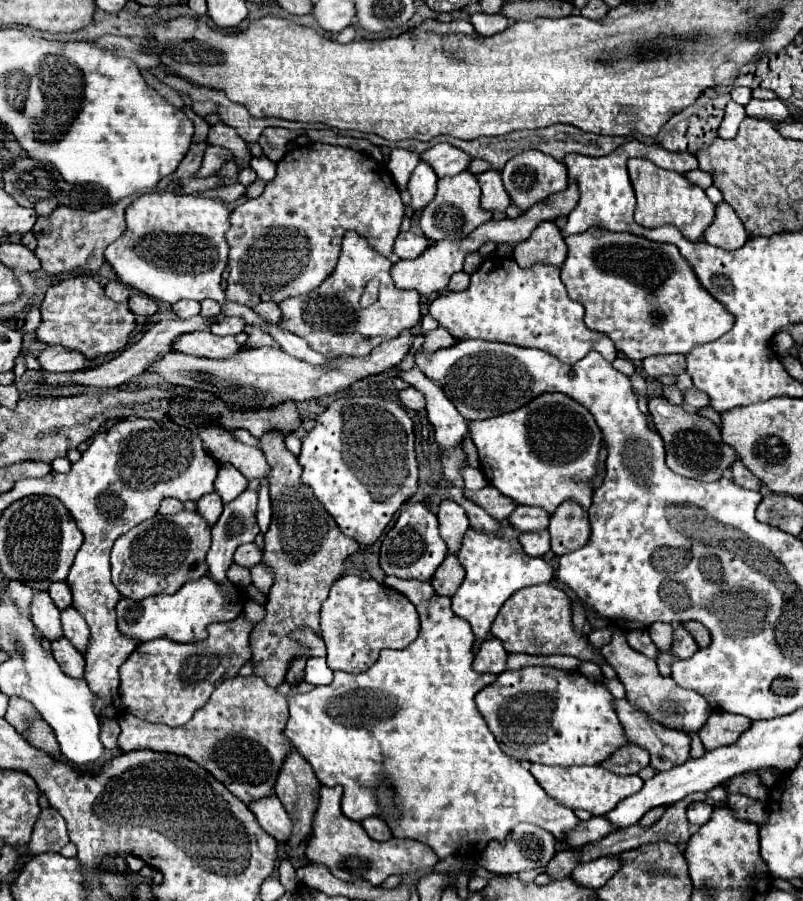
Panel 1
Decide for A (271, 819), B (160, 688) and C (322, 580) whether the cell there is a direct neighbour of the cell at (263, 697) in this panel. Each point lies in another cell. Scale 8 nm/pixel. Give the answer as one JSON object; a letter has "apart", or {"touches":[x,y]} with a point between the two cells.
{"A":{"touches":[261,799]},"B":{"touches":[191,716]},"C":{"touches":[264,680]}}

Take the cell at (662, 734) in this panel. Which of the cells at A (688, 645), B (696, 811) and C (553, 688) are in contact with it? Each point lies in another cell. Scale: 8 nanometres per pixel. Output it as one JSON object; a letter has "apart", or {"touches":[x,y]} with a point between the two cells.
{"A":"apart","B":"apart","C":{"touches":[619,720]}}

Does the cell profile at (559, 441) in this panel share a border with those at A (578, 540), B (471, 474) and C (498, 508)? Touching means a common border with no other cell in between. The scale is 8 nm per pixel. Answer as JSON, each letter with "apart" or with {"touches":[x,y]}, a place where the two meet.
{"A":{"touches":[566,501]},"B":{"touches":[484,476]},"C":{"touches":[503,494]}}

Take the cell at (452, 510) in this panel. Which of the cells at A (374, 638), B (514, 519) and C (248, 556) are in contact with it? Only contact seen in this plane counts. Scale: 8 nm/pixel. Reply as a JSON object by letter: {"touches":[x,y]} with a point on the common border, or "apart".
{"A":"apart","B":"apart","C":"apart"}

